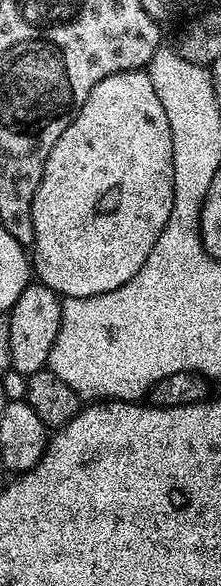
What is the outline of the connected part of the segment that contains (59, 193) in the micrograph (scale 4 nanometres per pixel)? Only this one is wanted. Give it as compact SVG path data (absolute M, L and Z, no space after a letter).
M130 69L126 73L113 73L108 79L100 79L96 87L92 87L92 95L84 99L84 107L76 115L76 119L60 139L56 139L56 147L46 160L44 175L40 179L40 187L32 199L32 227L34 243L32 246L32 273L37 284L48 287L51 291L65 299L67 297L87 297L88 295L104 295L108 291L116 291L116 287L124 287L140 267L152 255L152 247L156 247L156 239L160 239L160 231L168 223L168 215L172 215L174 202L174 180L172 179L172 131L168 127L168 115L164 115L164 107L156 95L156 87L152 85L149 72Z

